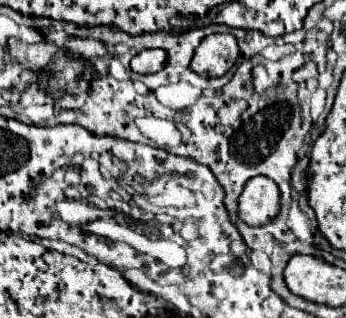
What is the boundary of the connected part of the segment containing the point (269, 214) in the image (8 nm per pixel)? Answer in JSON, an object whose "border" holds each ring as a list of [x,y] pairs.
{"border":[[[252,177],[238,199],[238,215],[248,225],[266,225],[278,215],[280,191],[268,177]]]}

